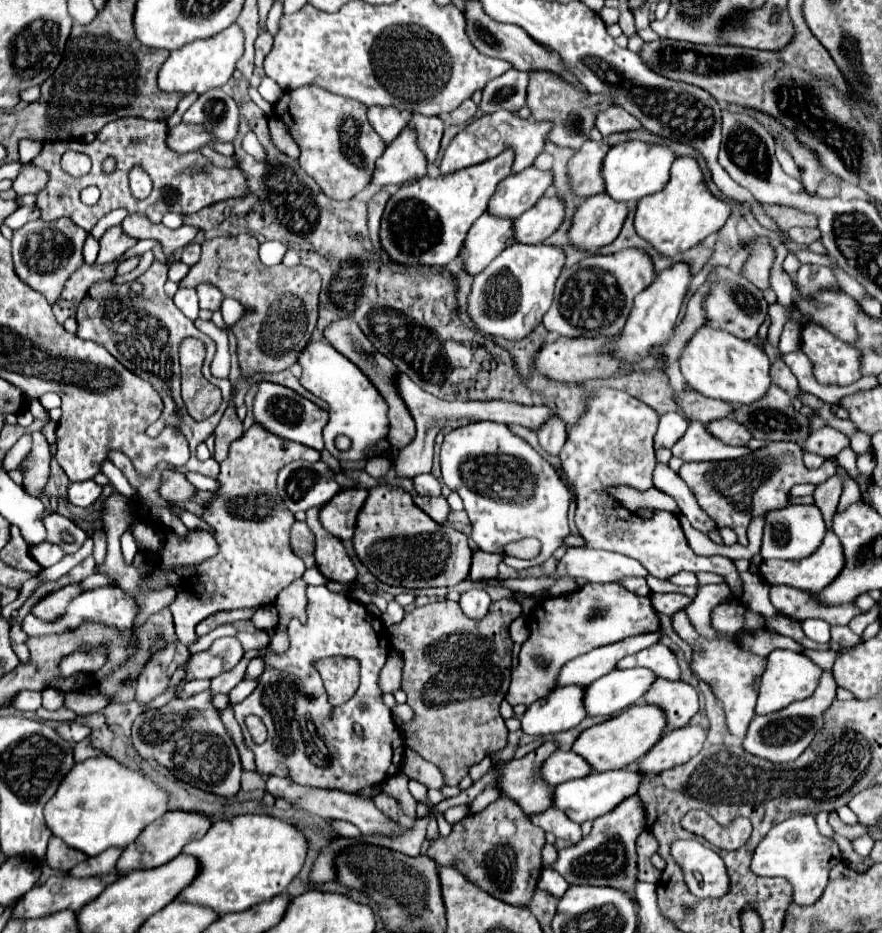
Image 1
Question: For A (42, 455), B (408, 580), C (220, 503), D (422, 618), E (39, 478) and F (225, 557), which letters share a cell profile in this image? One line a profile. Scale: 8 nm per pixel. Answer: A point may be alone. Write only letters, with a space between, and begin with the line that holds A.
A E
B
C F
D

